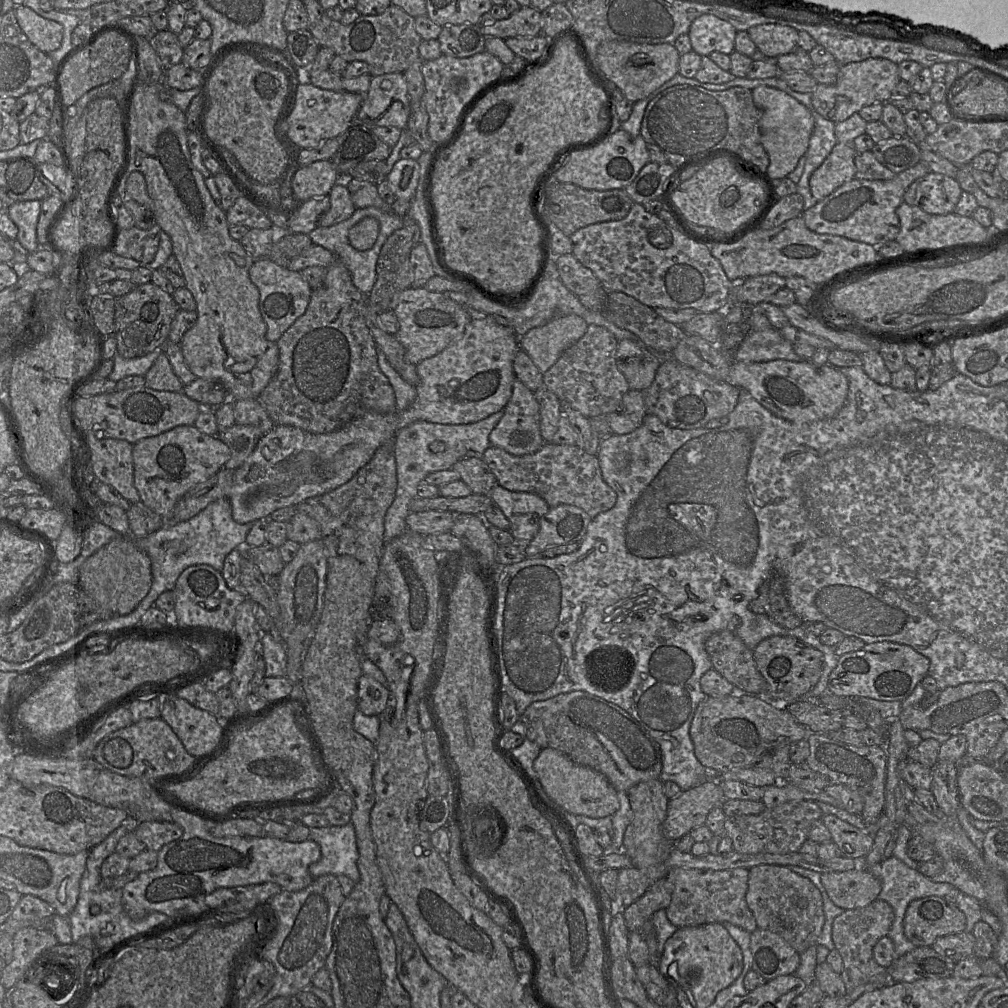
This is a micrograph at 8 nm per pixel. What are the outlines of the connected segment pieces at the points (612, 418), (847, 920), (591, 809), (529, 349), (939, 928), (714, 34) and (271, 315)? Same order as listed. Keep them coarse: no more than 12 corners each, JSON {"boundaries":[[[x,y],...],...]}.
{"boundaries":[[[629,390],[606,414],[612,434],[637,429],[647,414],[643,391]],[[884,900],[845,910],[832,924],[846,992],[893,985],[873,955],[895,913]],[[543,748],[534,769],[571,814],[604,818],[620,807],[602,773]],[[578,315],[558,316],[519,337],[544,373],[585,334]],[[942,897],[909,903],[906,938],[929,947],[965,931],[966,917]],[[714,15],[694,20],[687,35],[701,57],[731,55],[738,31]],[[255,259],[266,339],[305,313],[312,289],[299,271]]]}

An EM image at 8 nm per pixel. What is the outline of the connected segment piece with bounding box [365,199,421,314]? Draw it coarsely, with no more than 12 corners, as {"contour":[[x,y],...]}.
{"contour":[[410,200],[391,205],[403,220],[381,248],[367,306],[390,310],[395,294],[412,287],[410,252],[420,228]]}

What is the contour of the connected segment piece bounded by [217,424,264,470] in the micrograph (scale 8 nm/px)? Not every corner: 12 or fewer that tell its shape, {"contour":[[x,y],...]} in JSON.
{"contour":[[234,424],[217,437],[231,451],[224,468],[239,468],[263,435],[257,426]]}

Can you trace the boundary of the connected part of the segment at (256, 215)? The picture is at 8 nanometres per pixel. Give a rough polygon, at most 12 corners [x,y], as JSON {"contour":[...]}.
{"contour":[[242,195],[225,214],[229,226],[269,229],[260,206]]}

